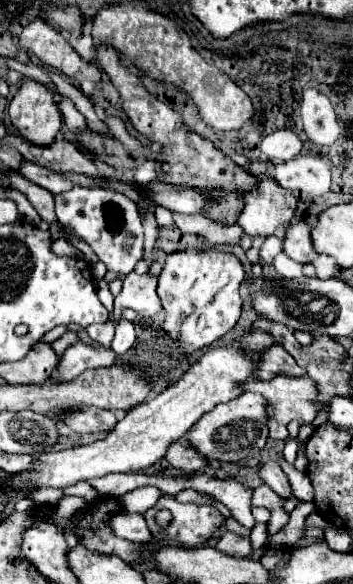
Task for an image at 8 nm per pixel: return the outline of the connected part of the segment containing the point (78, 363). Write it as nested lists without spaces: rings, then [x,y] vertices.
[[[75,343],[63,353],[63,359],[59,361],[57,373],[51,379],[51,383],[67,383],[87,369],[111,367],[113,363],[115,363],[115,353],[111,349],[105,347],[93,349],[91,345]]]

